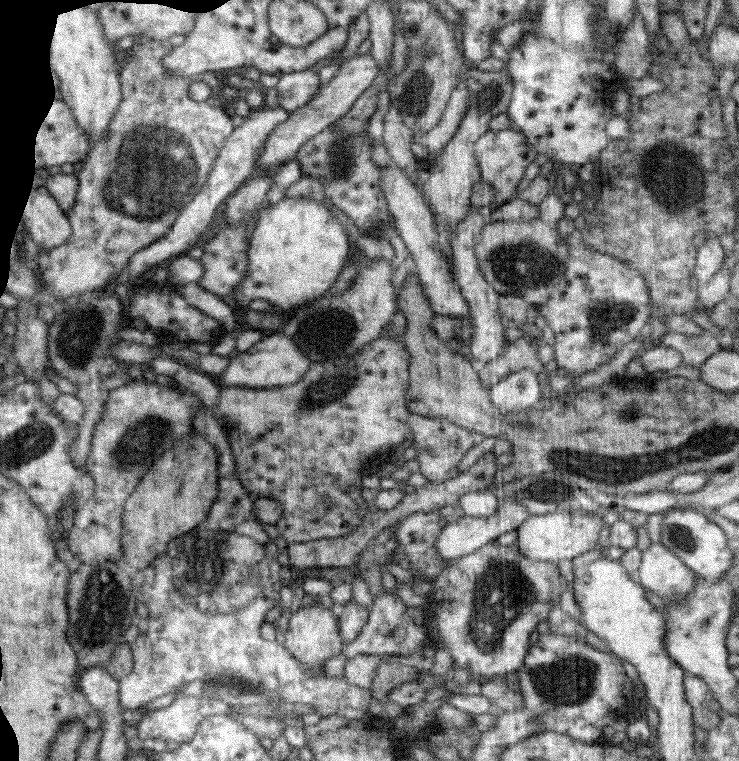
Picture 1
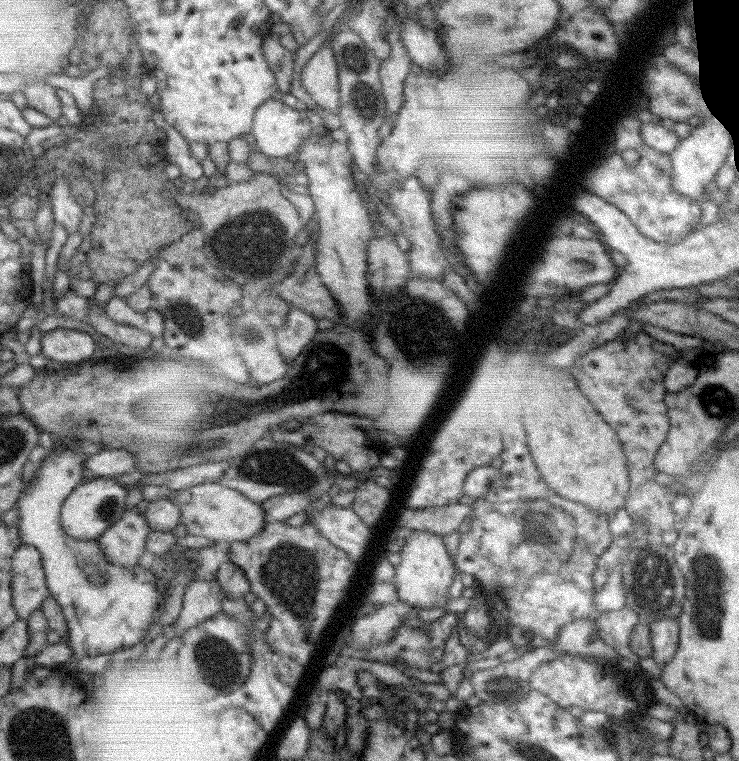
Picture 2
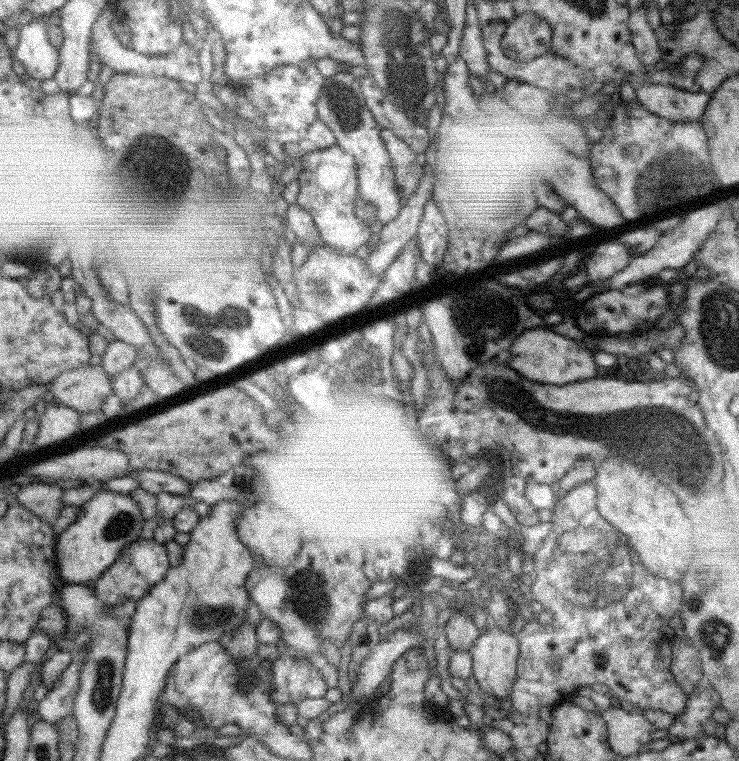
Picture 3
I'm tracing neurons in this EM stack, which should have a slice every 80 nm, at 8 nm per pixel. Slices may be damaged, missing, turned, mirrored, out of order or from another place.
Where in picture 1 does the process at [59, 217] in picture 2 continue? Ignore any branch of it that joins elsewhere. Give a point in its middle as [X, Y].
[708, 259]

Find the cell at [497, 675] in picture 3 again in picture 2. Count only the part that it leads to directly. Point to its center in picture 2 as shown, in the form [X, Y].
[422, 580]

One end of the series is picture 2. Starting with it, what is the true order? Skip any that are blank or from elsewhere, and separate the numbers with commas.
2, 1, 3

